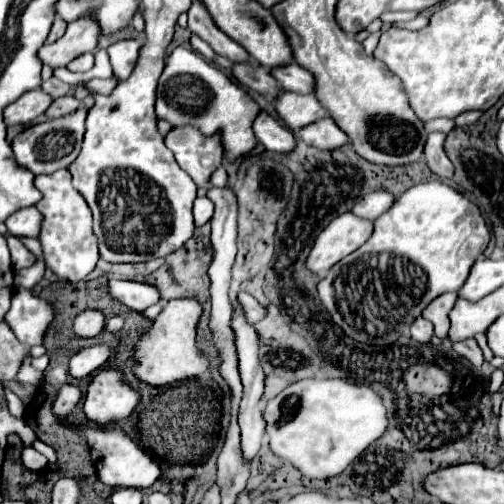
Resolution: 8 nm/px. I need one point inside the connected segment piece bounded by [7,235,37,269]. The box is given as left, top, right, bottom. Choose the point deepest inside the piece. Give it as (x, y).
(21, 256)

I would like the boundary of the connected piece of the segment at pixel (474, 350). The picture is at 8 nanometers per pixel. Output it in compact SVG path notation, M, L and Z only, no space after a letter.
M475 339L459 341L459 343L453 345L453 349L455 349L457 353L461 353L471 365L475 365L477 369L481 369L481 365L483 365L483 353L481 353L481 349L479 349L479 345L477 345Z

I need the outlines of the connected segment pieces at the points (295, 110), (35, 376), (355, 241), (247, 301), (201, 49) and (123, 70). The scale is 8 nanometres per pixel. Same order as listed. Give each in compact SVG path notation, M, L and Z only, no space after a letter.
M285 91L281 95L281 99L277 99L275 109L281 115L281 119L285 121L285 125L293 131L299 131L299 129L327 117L325 107L321 107L321 103L317 103L315 95L299 95L299 93L291 93L291 91Z
M27 355L17 371L17 381L23 383L33 383L33 385L41 385L43 383L43 373L39 373L37 369L31 367L31 355Z
M351 213L335 217L333 223L329 223L315 239L309 257L305 261L305 267L311 273L323 277L337 261L359 249L369 239L371 233L373 221L357 219Z
M245 291L237 293L237 303L241 305L241 309L245 313L245 319L249 323L255 323L255 321L259 321L265 315L265 309L249 293L245 293Z
M193 35L191 45L193 45L193 49L207 59L207 61L213 61L213 59L215 59L215 52L213 49L211 49L209 44L199 38L197 35Z
M127 39L127 41L115 43L107 49L113 73L119 81L125 81L131 75L137 55L139 55L139 47L141 47L141 43L137 39Z

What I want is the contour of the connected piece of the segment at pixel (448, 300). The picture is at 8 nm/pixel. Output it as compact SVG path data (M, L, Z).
M443 293L437 299L433 299L423 311L423 317L433 323L435 335L439 339L447 337L447 331L449 331L449 317L447 315L453 309L455 301L457 301L457 293Z

